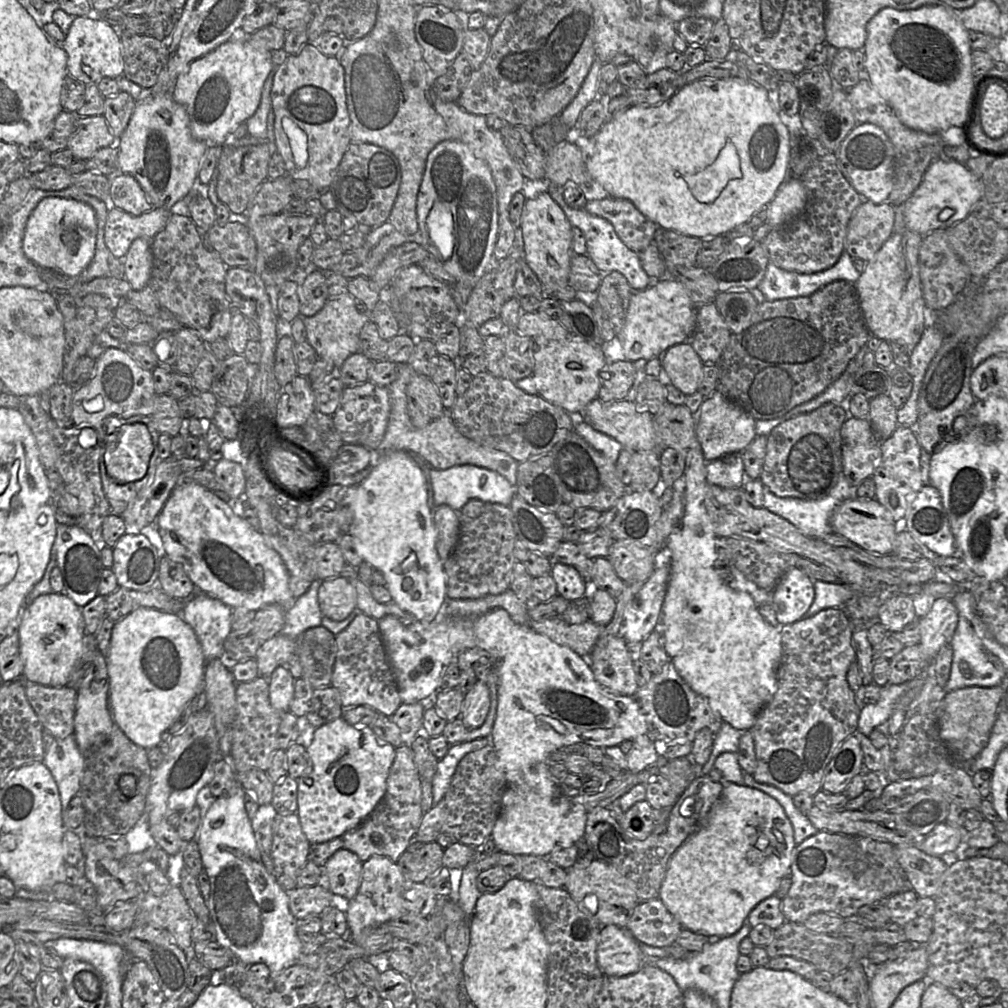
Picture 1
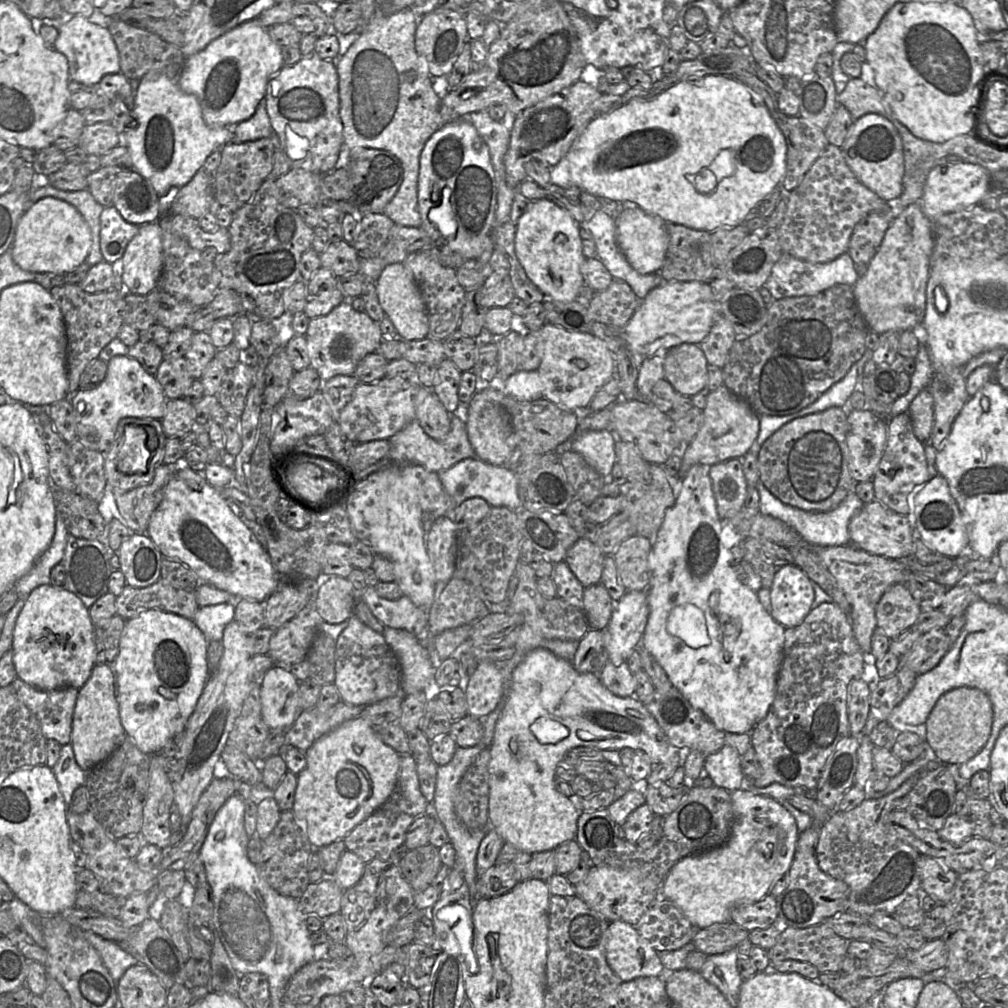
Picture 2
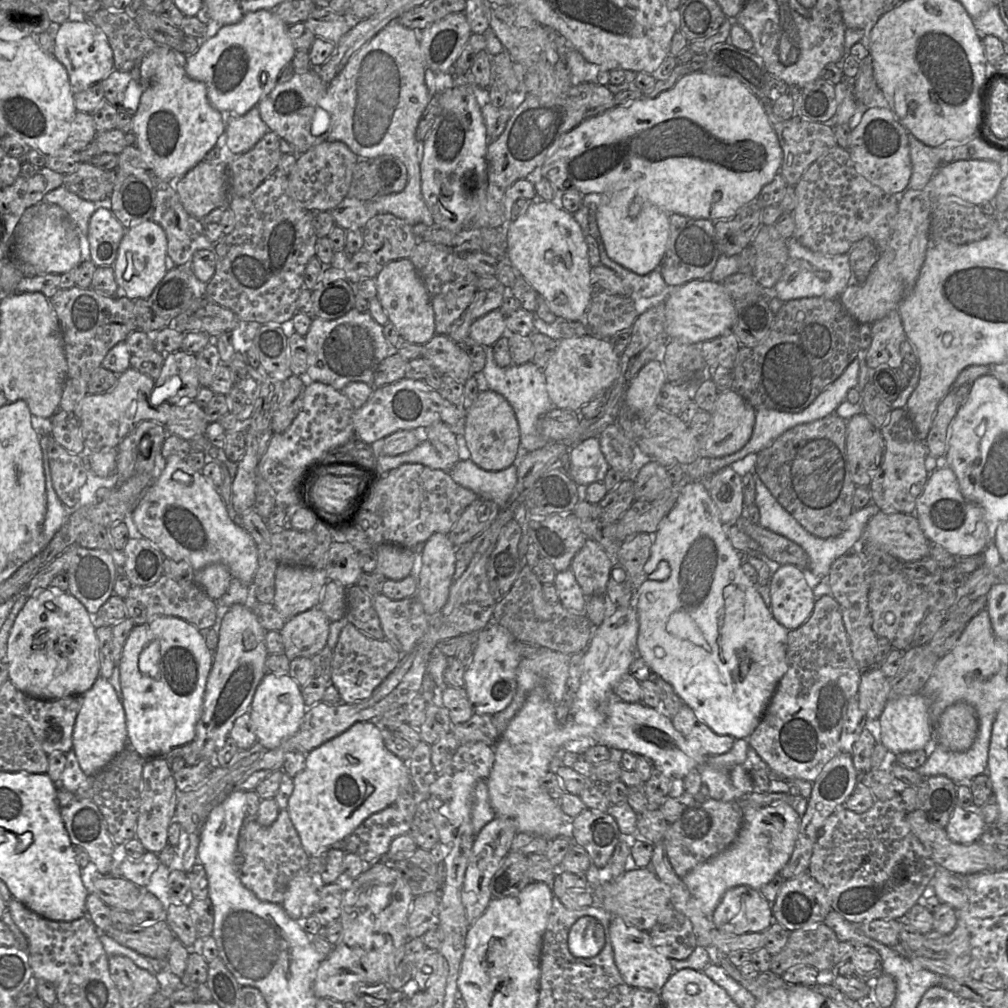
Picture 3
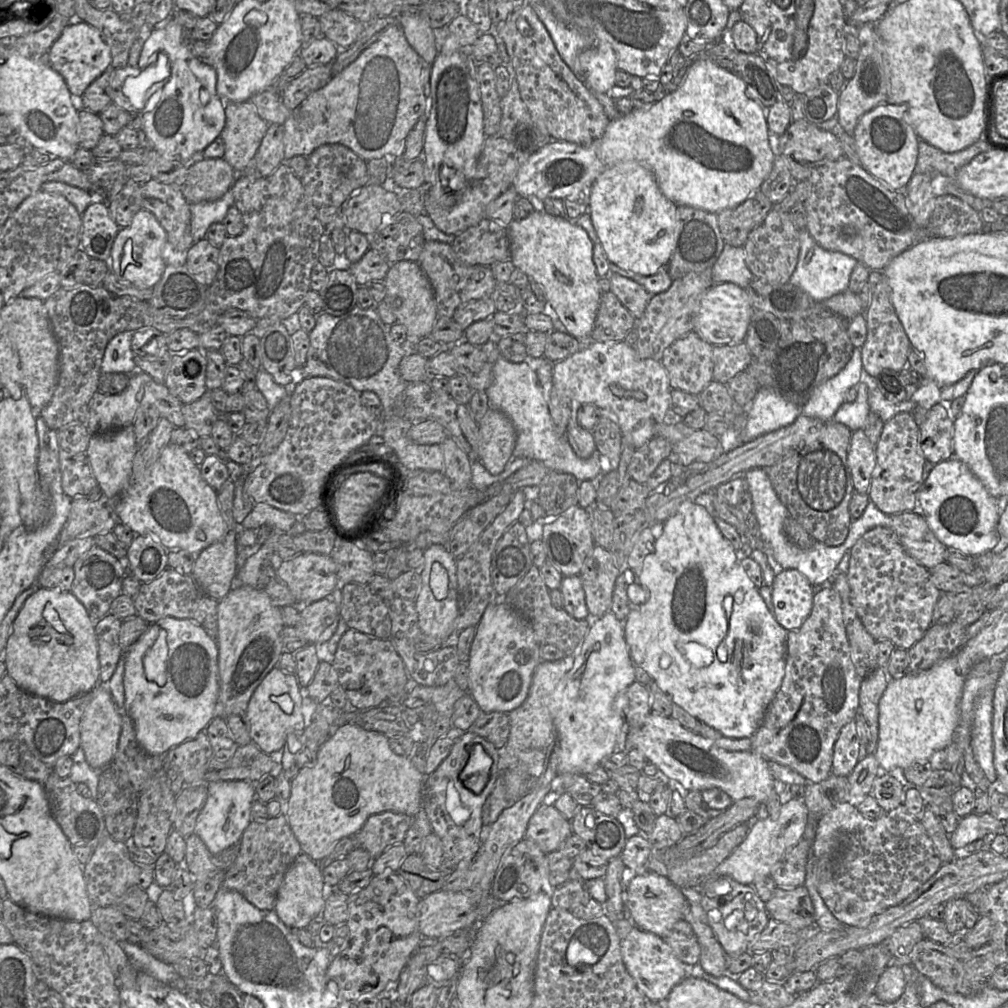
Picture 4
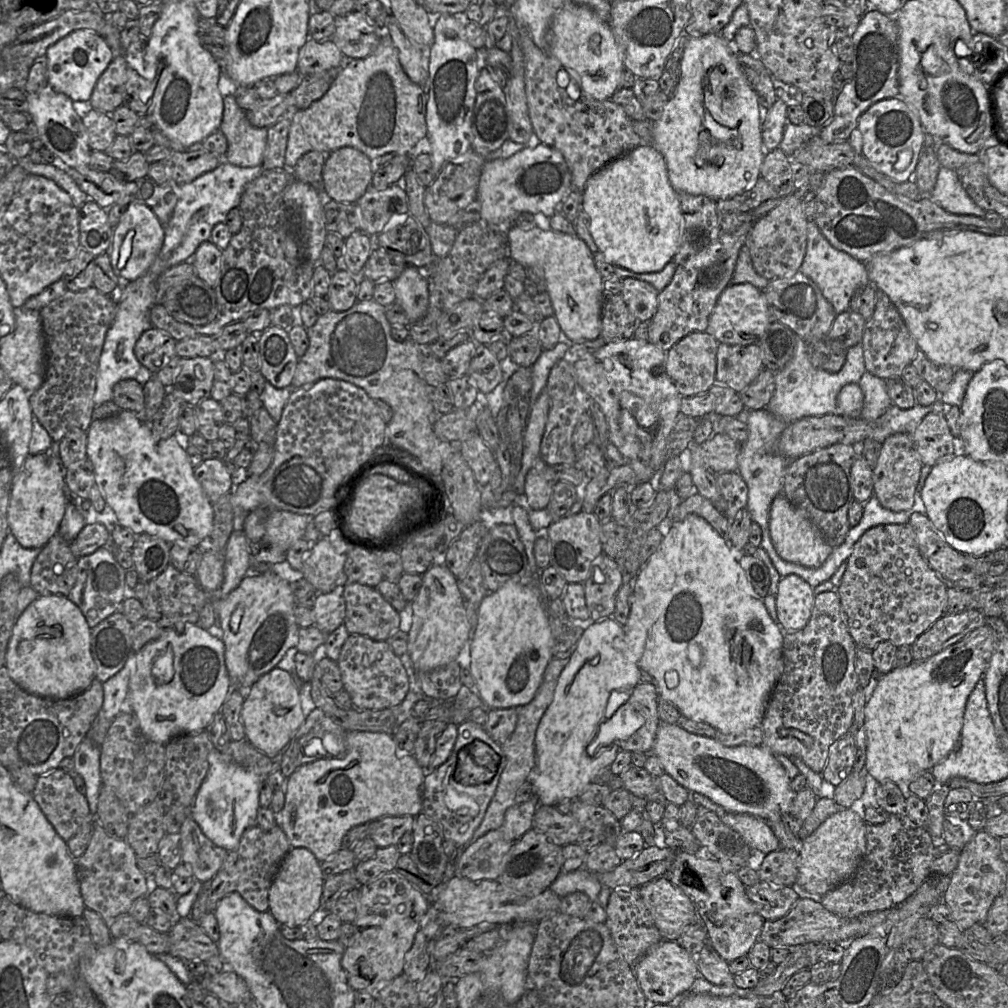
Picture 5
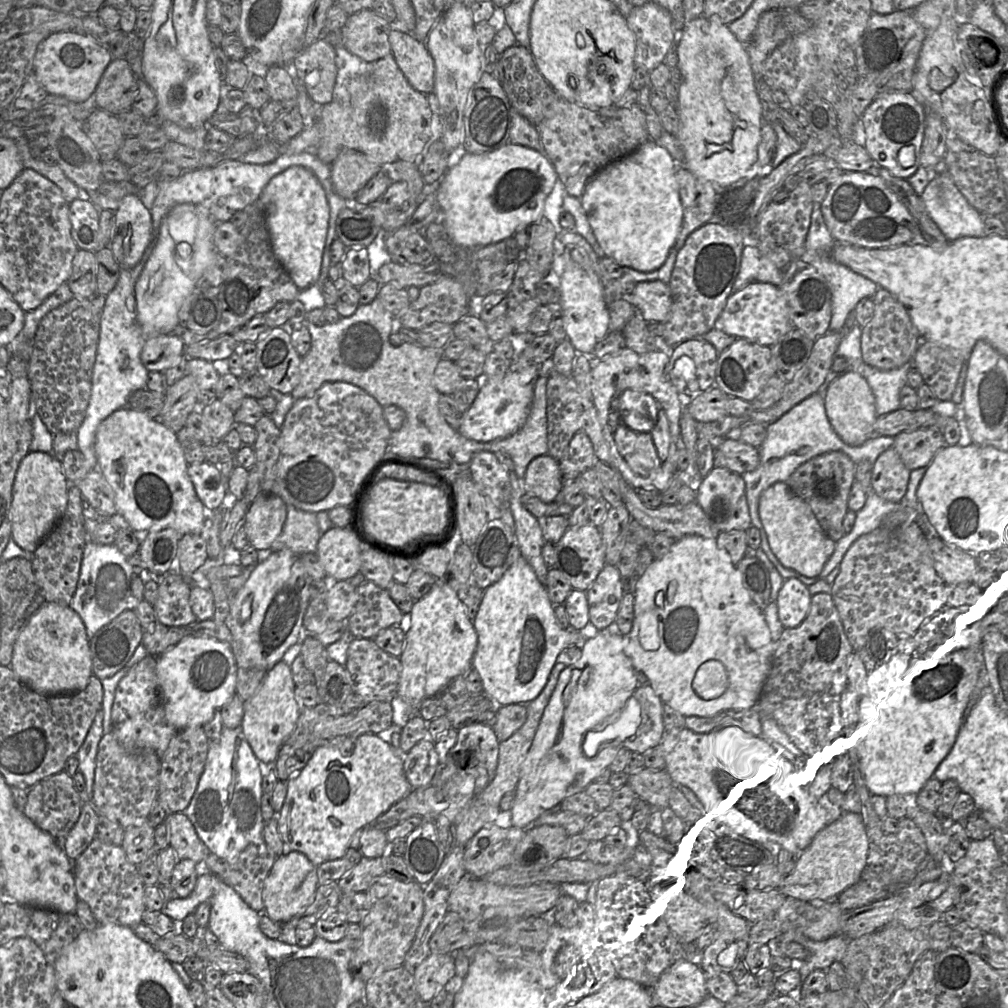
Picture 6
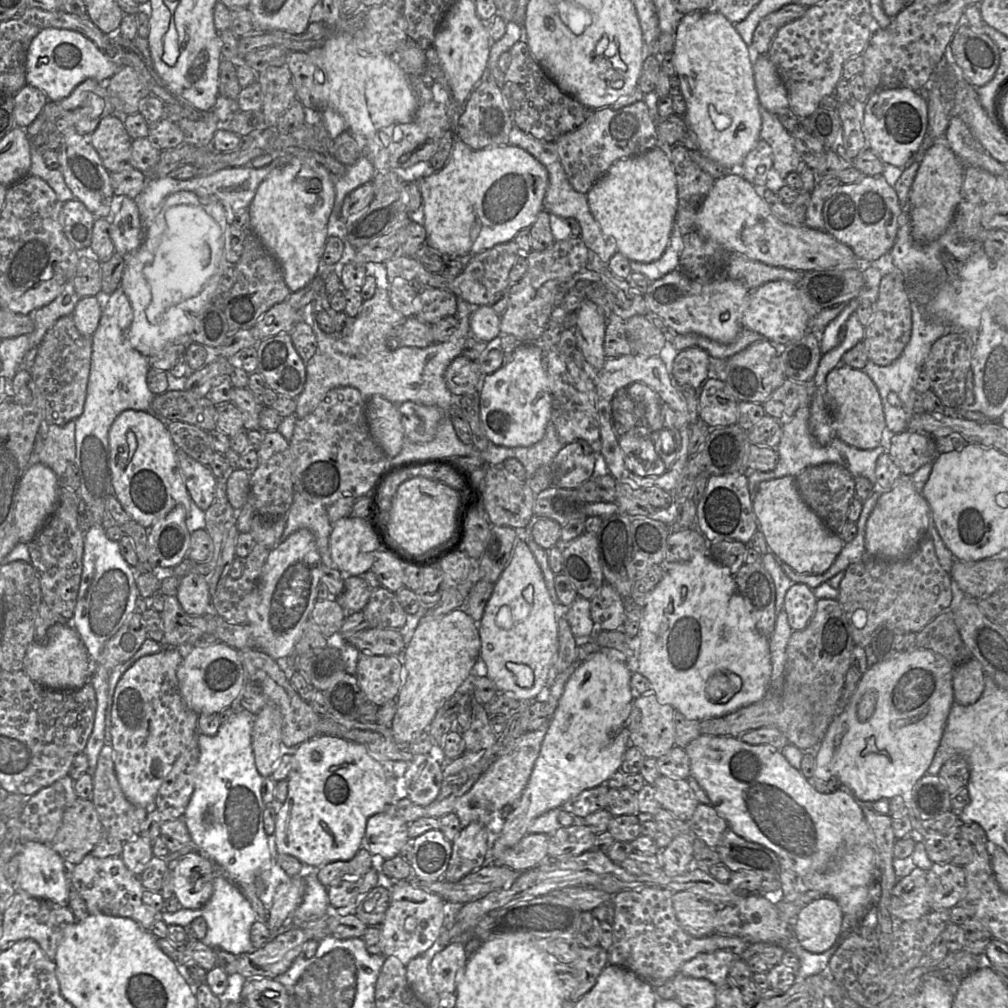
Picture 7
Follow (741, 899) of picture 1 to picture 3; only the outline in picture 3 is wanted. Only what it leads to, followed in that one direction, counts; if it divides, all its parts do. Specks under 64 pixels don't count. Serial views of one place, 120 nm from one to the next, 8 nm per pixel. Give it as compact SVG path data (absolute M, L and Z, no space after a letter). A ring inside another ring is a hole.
M788 802L761 808L744 807L742 828L734 843L681 878L702 912L711 919L728 889L743 885L759 891L778 875L793 853L800 822L801 816Z

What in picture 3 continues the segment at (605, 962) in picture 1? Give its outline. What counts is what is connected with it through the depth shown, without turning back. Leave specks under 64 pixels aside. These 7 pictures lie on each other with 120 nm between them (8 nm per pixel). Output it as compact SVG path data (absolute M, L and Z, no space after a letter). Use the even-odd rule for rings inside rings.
M611 915L610 940L614 961L623 980L633 988L660 992L674 970L670 960L655 950L649 933L627 924L619 916Z

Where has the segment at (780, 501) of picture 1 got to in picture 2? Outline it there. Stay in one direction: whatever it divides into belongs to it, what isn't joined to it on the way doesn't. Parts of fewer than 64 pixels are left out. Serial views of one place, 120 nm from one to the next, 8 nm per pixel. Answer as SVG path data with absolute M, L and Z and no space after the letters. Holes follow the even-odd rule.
M760 482L756 489L759 492L759 511L763 515L779 519L792 527L805 541L822 547L846 546L851 543L848 525L850 520L863 507L853 489L834 510L829 512L808 512L782 503Z

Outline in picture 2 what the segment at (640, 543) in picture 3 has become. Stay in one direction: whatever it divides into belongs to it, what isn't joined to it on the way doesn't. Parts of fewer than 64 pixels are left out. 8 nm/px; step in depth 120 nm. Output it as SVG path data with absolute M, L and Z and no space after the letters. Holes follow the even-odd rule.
M634 535L624 540L612 557L619 578L626 591L646 591L649 577L649 554L652 541L646 537Z

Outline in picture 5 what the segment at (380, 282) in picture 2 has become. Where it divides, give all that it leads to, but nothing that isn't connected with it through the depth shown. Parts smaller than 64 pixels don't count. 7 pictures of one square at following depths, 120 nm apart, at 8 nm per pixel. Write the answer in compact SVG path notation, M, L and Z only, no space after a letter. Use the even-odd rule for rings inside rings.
M406 267L393 281L396 303L406 312L412 323L419 322L429 306L428 280L422 270Z

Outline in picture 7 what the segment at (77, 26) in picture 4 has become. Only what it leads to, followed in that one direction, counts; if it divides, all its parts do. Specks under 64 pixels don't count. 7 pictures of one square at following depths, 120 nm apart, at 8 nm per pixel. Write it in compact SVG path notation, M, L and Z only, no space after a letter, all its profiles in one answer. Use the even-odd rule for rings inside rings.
M45 28L31 41L26 58L26 83L45 93L49 101L58 102L86 79L106 83L118 65L106 57L87 37L79 32Z

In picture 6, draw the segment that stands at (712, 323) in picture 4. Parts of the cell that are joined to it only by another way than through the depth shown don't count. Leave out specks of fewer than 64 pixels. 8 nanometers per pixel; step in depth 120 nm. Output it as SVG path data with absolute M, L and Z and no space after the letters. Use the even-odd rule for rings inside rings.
M762 282L748 284L740 291L731 293L715 327L736 339L745 339L768 347L795 329L790 319L788 302L780 287Z

